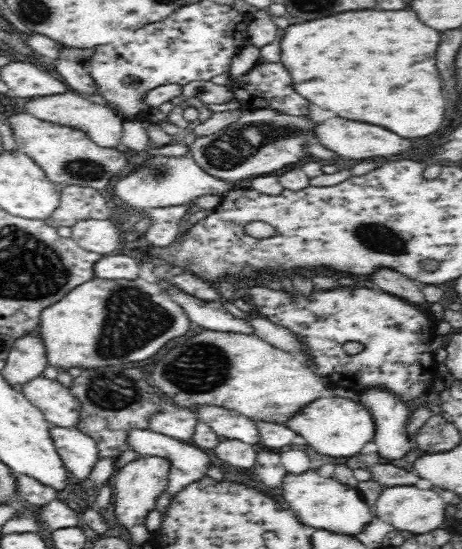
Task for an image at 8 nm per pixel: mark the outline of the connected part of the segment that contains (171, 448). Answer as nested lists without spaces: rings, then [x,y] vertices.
[[[150,429],[132,430],[129,433],[127,443],[141,457],[159,456],[170,461],[172,466],[167,475],[167,486],[165,489],[171,497],[177,494],[182,488],[185,488],[185,485],[203,478],[206,475],[207,469],[211,468],[211,465],[215,462],[210,452],[201,450],[193,444],[183,443],[173,437],[158,434]]]

